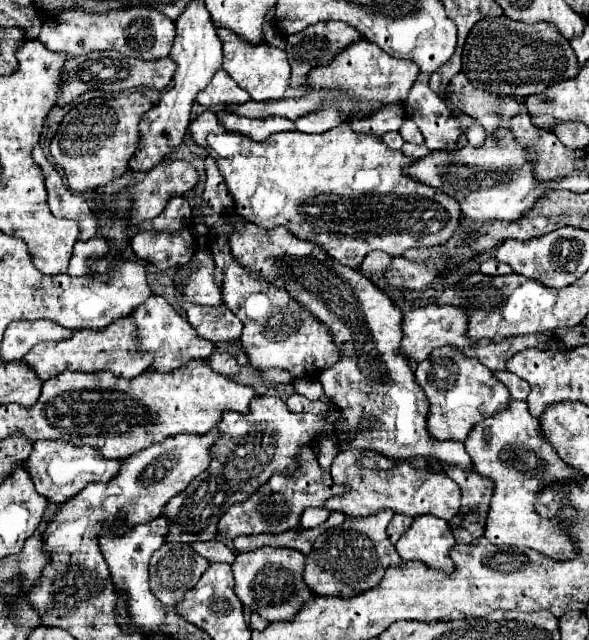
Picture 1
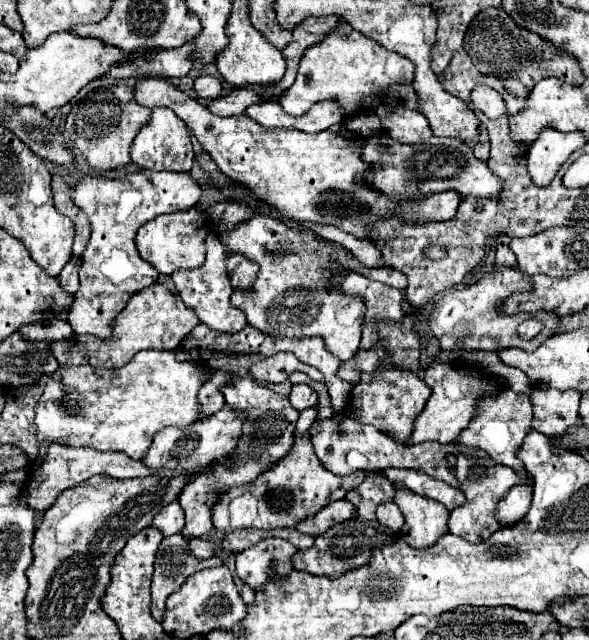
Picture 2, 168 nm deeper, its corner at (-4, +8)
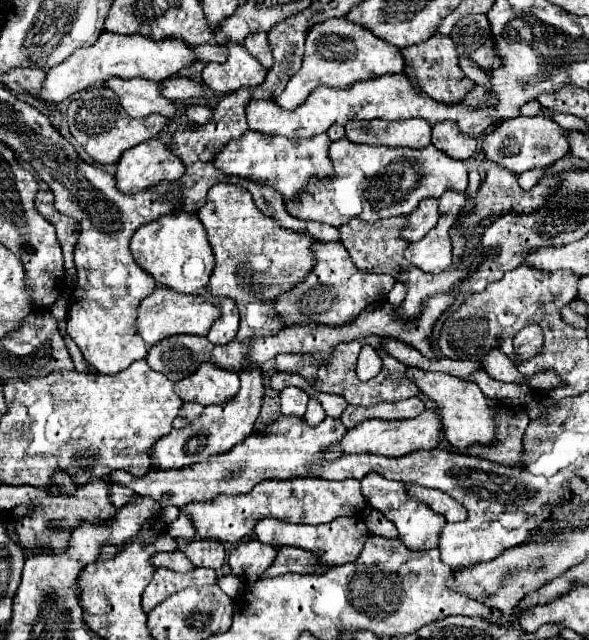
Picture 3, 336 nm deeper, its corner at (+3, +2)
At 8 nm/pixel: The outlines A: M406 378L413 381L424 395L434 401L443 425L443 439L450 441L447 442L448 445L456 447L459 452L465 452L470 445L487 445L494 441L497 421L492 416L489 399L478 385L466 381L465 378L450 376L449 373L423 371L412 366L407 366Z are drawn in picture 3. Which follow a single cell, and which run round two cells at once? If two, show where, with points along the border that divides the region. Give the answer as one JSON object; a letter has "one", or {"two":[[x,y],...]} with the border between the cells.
{"A":"one"}

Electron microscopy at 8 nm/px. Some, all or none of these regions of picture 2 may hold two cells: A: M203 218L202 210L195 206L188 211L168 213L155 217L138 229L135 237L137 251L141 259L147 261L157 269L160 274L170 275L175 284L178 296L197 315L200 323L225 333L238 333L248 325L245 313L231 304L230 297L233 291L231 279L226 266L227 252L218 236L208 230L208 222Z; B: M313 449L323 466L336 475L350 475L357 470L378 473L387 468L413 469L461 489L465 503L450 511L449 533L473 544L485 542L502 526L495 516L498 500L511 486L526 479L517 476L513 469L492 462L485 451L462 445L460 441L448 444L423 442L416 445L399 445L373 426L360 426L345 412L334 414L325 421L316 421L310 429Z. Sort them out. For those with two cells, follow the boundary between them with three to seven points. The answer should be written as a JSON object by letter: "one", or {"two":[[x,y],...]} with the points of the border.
{"A":{"two":[[208,230],[204,238],[205,254],[203,262],[192,268],[177,268],[170,275]]},"B":"one"}

